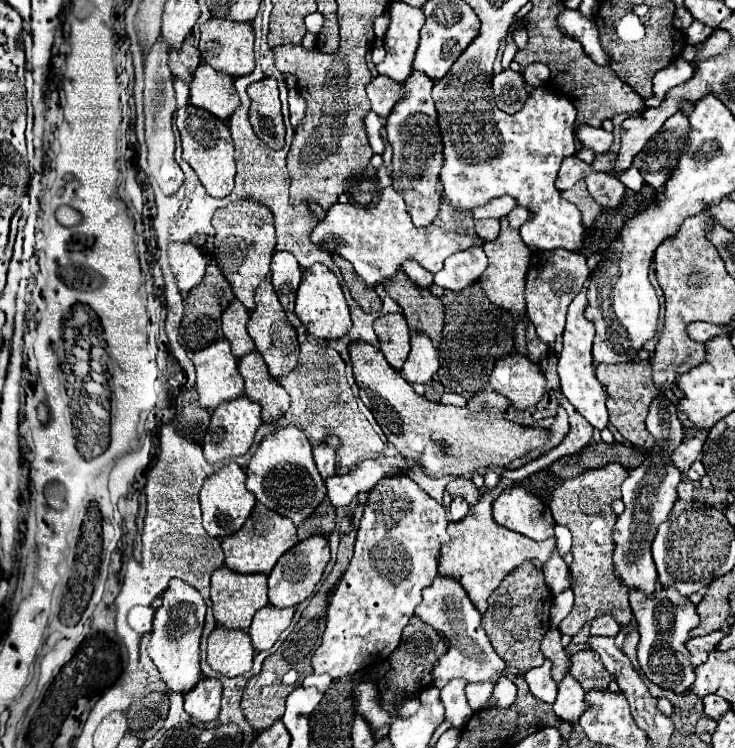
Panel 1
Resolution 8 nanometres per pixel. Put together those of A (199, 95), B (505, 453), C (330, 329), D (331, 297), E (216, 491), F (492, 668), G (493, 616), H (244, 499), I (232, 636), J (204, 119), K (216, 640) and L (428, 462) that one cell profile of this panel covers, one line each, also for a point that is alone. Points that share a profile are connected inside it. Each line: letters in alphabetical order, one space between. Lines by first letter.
A
B L
C D
E H
F
G
I K
J

